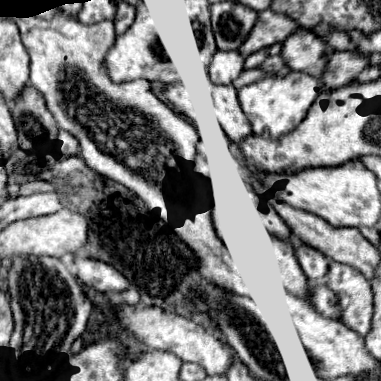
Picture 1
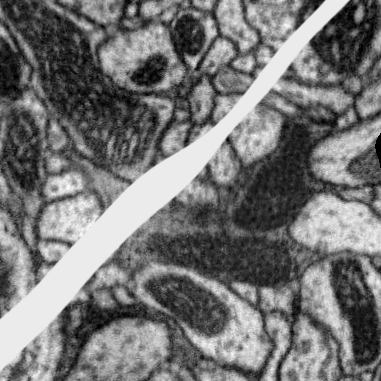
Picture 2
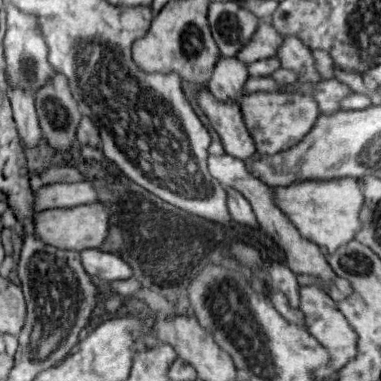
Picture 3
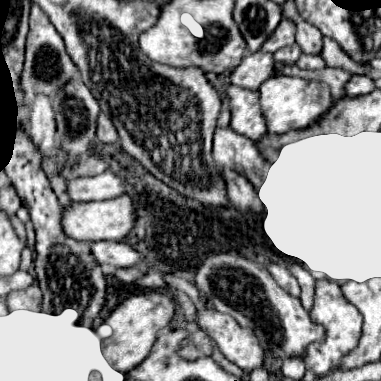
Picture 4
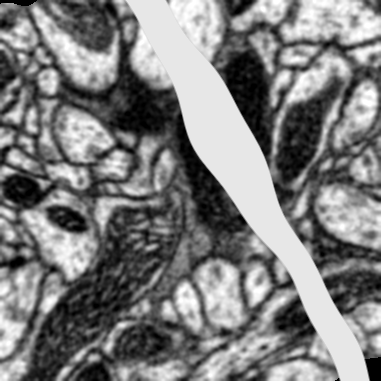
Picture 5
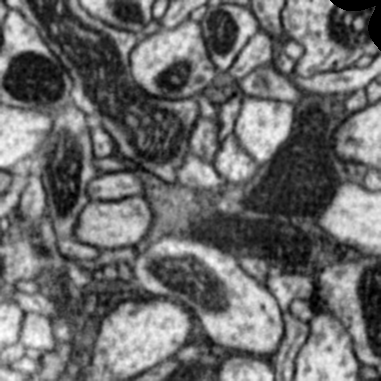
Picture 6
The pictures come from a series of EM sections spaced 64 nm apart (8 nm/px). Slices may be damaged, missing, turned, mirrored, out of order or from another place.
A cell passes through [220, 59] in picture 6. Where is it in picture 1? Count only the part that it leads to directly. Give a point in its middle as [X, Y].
[230, 22]

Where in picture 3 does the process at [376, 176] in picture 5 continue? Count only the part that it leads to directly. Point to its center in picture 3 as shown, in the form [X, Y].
[181, 371]

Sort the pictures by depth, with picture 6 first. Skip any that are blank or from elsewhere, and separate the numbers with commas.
6, 2, 5, 4, 3, 1

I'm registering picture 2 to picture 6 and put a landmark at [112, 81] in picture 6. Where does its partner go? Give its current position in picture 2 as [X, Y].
[76, 73]

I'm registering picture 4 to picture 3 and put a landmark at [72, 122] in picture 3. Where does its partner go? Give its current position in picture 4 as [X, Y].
[87, 114]

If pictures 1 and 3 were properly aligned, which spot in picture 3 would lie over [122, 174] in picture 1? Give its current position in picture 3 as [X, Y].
[138, 175]

